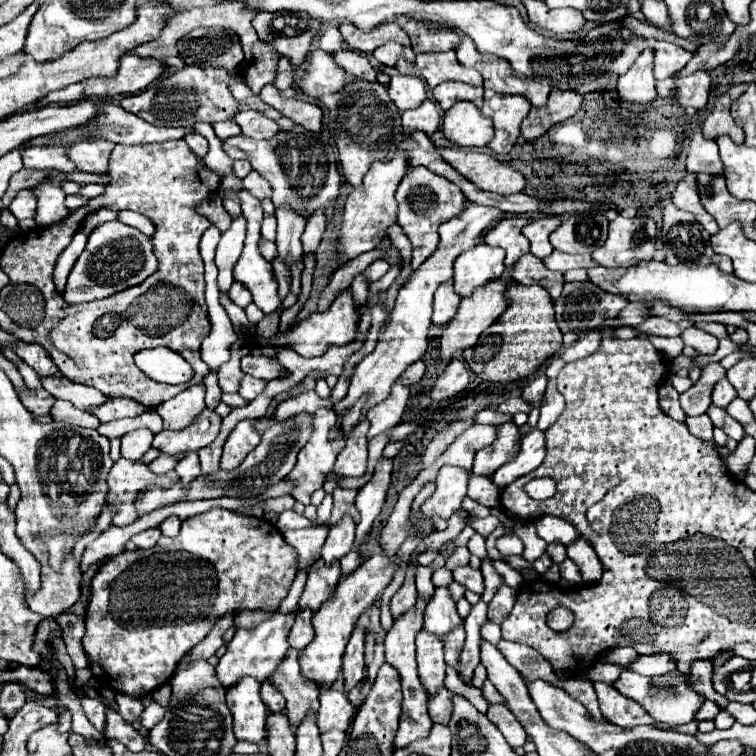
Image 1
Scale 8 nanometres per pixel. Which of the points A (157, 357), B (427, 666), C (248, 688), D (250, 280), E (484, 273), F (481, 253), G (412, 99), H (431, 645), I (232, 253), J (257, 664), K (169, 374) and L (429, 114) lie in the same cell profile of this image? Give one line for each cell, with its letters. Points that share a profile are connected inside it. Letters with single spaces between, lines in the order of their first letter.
A K
B H
C
D
E F
G
I
J
L

